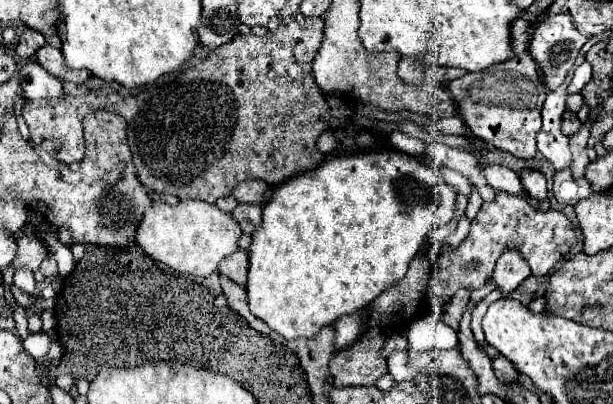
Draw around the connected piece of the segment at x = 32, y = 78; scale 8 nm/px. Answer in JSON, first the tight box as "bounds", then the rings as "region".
{"bounds":[20,61,64,101],"region":[[[28,61],[20,69],[20,85],[24,91],[24,99],[28,101],[48,101],[60,99],[64,95],[62,81],[58,81],[50,73],[44,73],[44,69],[34,61]]]}

